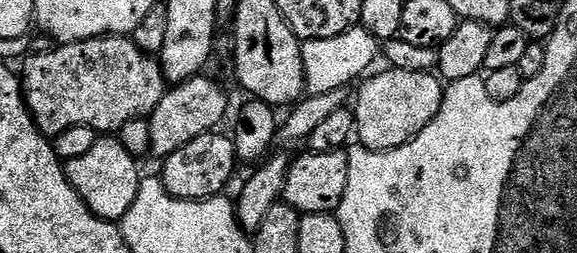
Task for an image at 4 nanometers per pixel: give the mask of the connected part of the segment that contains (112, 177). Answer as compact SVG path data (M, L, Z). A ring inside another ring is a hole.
M100 137L97 145L76 159L66 160L67 176L95 214L108 221L121 221L139 197L140 160L131 155L119 137Z

